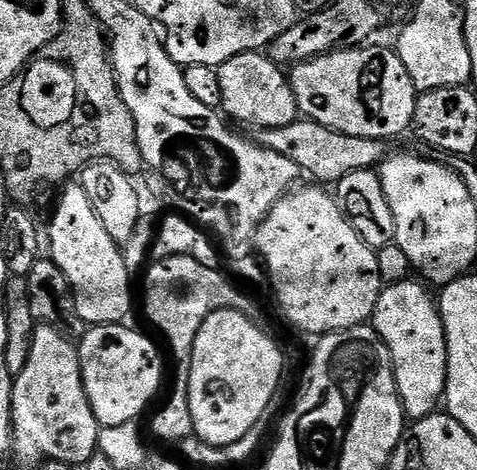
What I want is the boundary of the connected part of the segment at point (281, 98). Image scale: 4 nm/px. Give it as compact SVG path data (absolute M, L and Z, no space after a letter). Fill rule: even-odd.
M262 51L240 53L218 68L218 76L222 98L221 110L235 124L243 123L246 127L262 131L280 129L300 119L298 102L290 88L287 72L275 63L269 54Z

